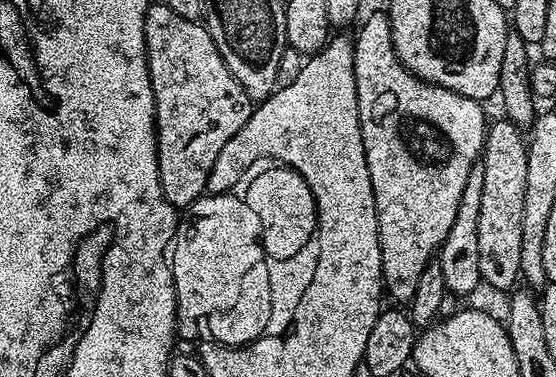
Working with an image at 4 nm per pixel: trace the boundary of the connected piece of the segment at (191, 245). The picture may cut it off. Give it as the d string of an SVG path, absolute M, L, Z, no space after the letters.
M237 193L206 194L185 207L178 219L178 228L168 254L179 319L185 323L194 318L194 314L206 314L206 310L218 310L218 306L226 306L226 302L230 302L230 294L234 294L234 286L238 286L238 278L246 274L258 256L258 222L255 222L254 214L242 205Z

